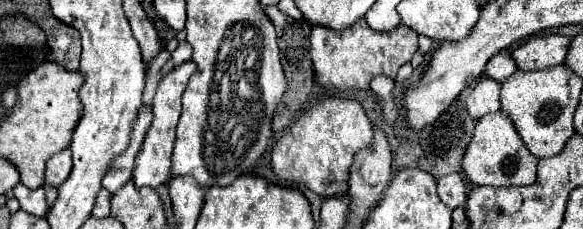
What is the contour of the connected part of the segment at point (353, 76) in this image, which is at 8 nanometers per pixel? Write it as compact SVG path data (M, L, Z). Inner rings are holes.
M359 19L343 31L313 25L309 41L317 81L329 89L367 89L371 77L377 73L395 79L399 67L411 61L417 51L417 31L407 29L403 23L399 23L395 31L375 31L367 27L365 19Z

